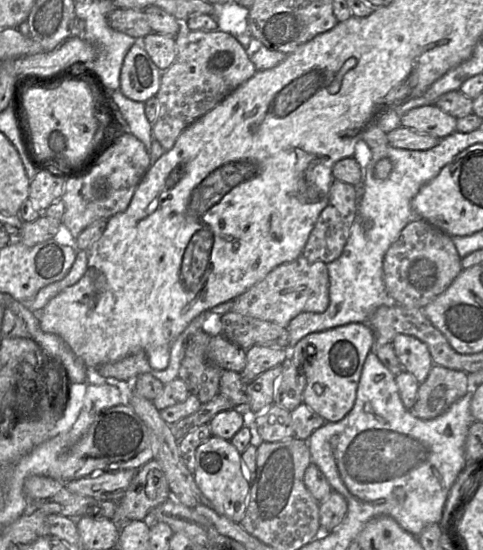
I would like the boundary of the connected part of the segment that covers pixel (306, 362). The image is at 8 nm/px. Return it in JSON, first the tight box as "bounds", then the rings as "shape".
{"bounds":[287,323,374,422],"shape":[[[350,323],[302,338],[287,358],[291,358],[305,380],[303,403],[326,422],[341,421],[354,406],[364,362],[374,344],[374,334],[364,323]]]}

